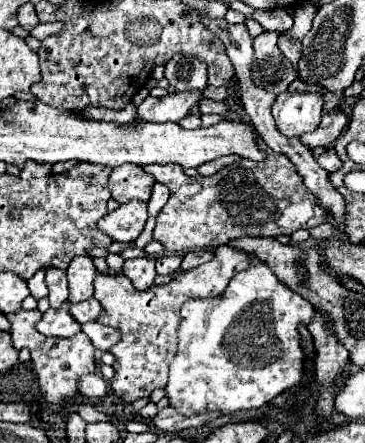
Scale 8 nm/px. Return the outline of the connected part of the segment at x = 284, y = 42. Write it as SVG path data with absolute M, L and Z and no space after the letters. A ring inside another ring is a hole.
M279 37L279 49L291 61L293 69L297 69L297 63L299 63L299 57L301 57L301 41L291 41L291 39L285 39L285 37Z

